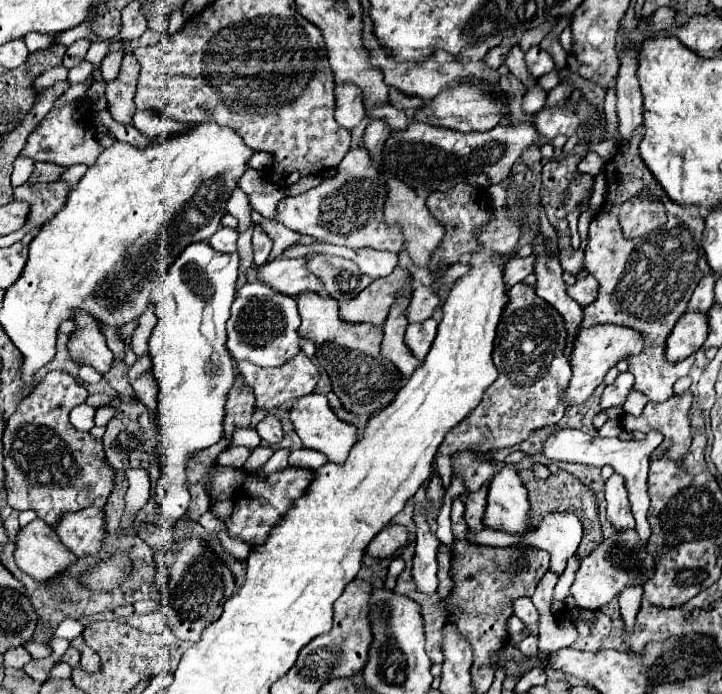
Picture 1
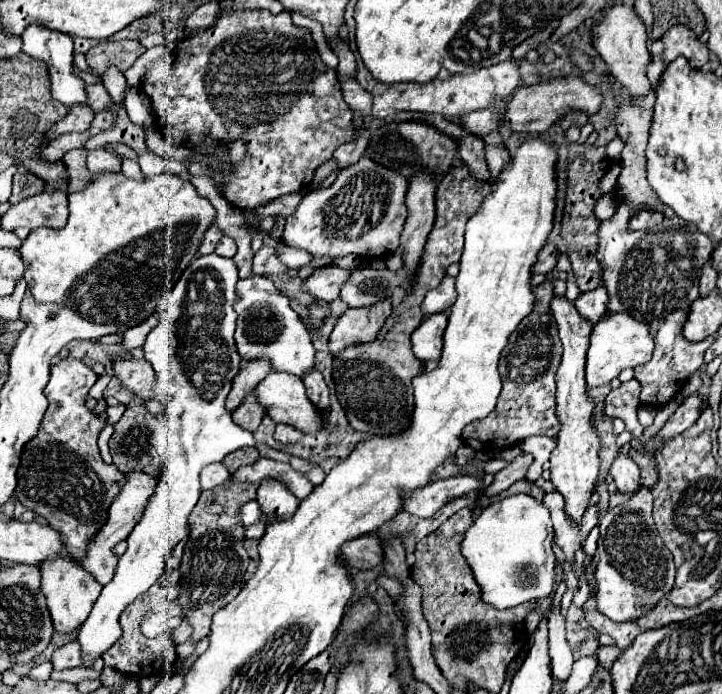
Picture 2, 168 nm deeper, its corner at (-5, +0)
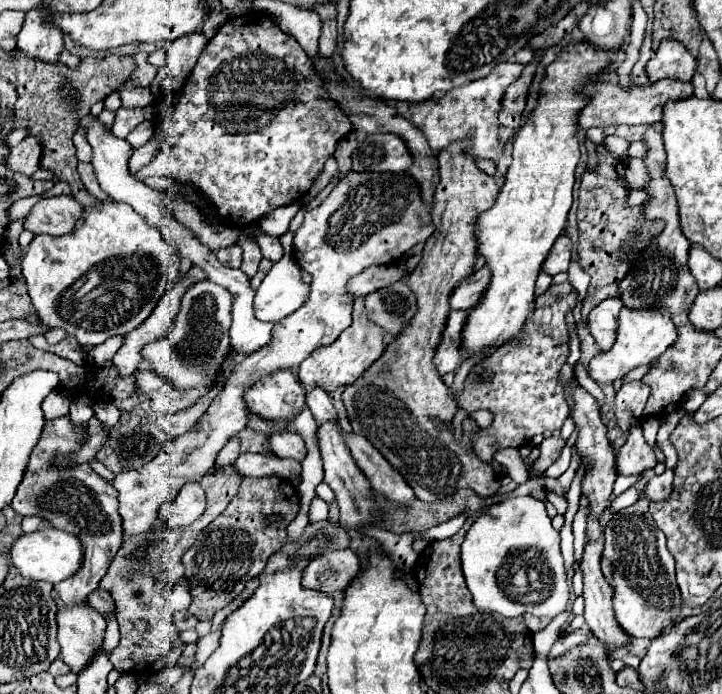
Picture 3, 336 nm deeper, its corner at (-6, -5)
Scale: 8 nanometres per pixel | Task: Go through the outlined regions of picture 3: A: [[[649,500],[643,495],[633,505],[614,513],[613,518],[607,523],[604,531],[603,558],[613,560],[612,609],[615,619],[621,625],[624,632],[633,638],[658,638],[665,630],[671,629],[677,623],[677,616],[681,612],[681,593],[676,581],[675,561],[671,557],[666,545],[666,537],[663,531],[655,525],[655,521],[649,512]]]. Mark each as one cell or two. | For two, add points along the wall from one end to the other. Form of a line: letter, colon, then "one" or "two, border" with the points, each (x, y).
A: one

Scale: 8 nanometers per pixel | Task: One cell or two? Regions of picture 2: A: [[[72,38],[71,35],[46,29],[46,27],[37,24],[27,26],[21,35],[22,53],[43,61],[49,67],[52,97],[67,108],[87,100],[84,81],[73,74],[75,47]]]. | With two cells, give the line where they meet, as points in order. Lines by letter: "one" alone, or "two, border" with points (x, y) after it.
A: one

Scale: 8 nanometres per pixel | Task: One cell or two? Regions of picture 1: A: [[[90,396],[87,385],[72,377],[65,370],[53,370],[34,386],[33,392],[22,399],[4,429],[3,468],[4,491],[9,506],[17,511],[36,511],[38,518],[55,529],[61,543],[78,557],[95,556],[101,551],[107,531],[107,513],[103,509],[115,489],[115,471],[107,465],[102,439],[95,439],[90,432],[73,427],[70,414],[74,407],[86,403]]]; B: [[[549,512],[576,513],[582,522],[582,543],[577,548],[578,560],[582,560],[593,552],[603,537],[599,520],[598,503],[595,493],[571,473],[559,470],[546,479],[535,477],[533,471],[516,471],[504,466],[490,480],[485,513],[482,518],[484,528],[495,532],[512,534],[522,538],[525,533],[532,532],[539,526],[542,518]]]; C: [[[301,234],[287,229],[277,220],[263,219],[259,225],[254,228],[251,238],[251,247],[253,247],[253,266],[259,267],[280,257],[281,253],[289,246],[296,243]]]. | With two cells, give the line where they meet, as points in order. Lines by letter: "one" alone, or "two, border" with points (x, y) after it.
A: two, border (102, 508), (87, 506), (79, 510), (67, 512), (56, 523), (54, 528)
B: two, border (518, 471), (517, 476), (527, 491), (527, 498), (531, 505), (531, 519), (535, 526)
C: two, border (259, 224), (272, 242), (269, 254), (265, 259), (266, 261)

